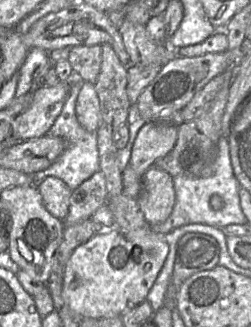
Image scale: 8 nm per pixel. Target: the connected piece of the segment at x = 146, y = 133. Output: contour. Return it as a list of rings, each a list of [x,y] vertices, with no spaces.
[[[147,122],[135,140],[130,167],[143,177],[148,169],[174,149],[177,139],[177,126],[163,122]]]

